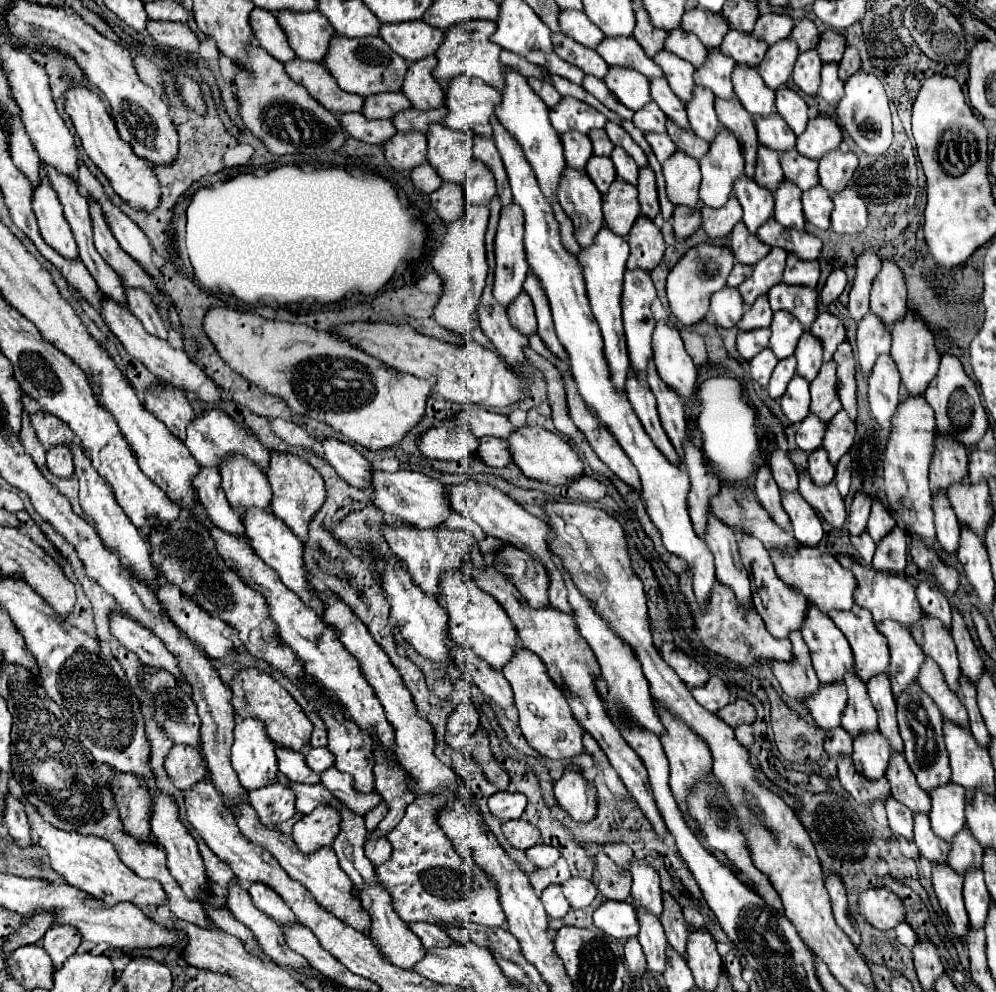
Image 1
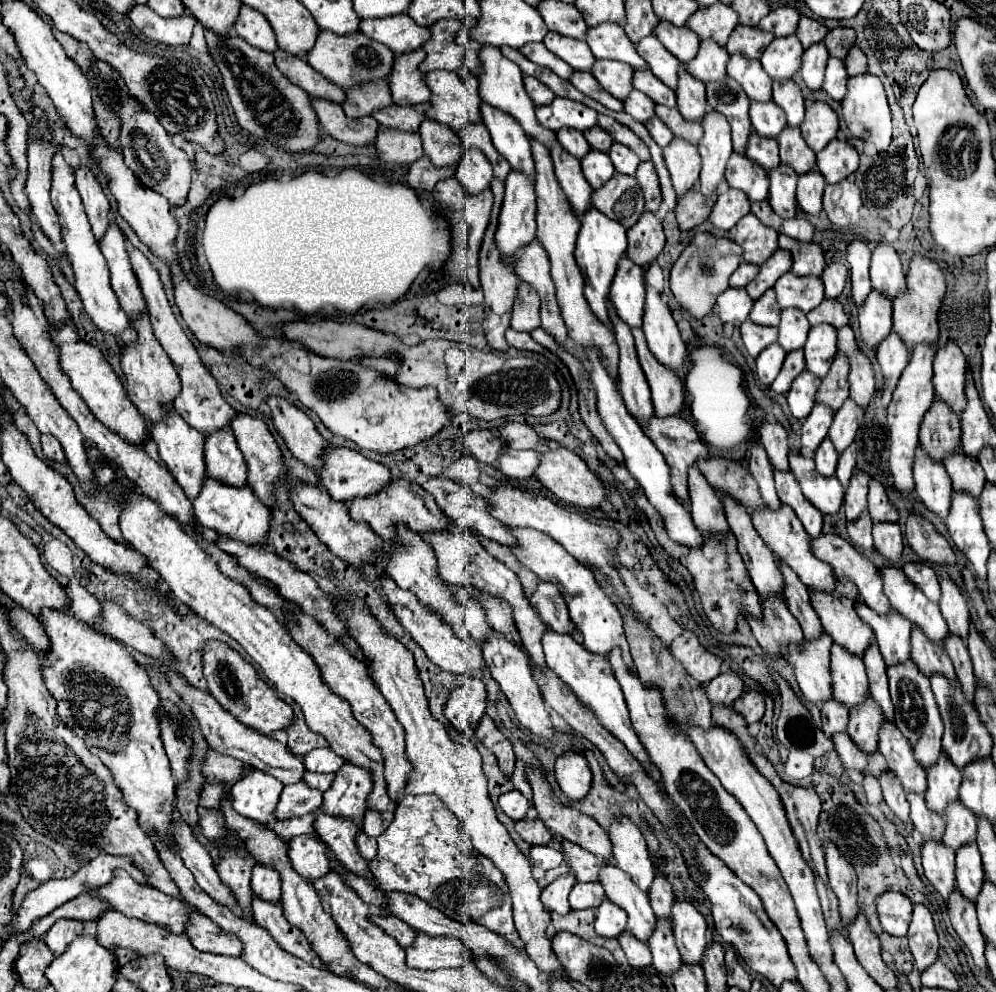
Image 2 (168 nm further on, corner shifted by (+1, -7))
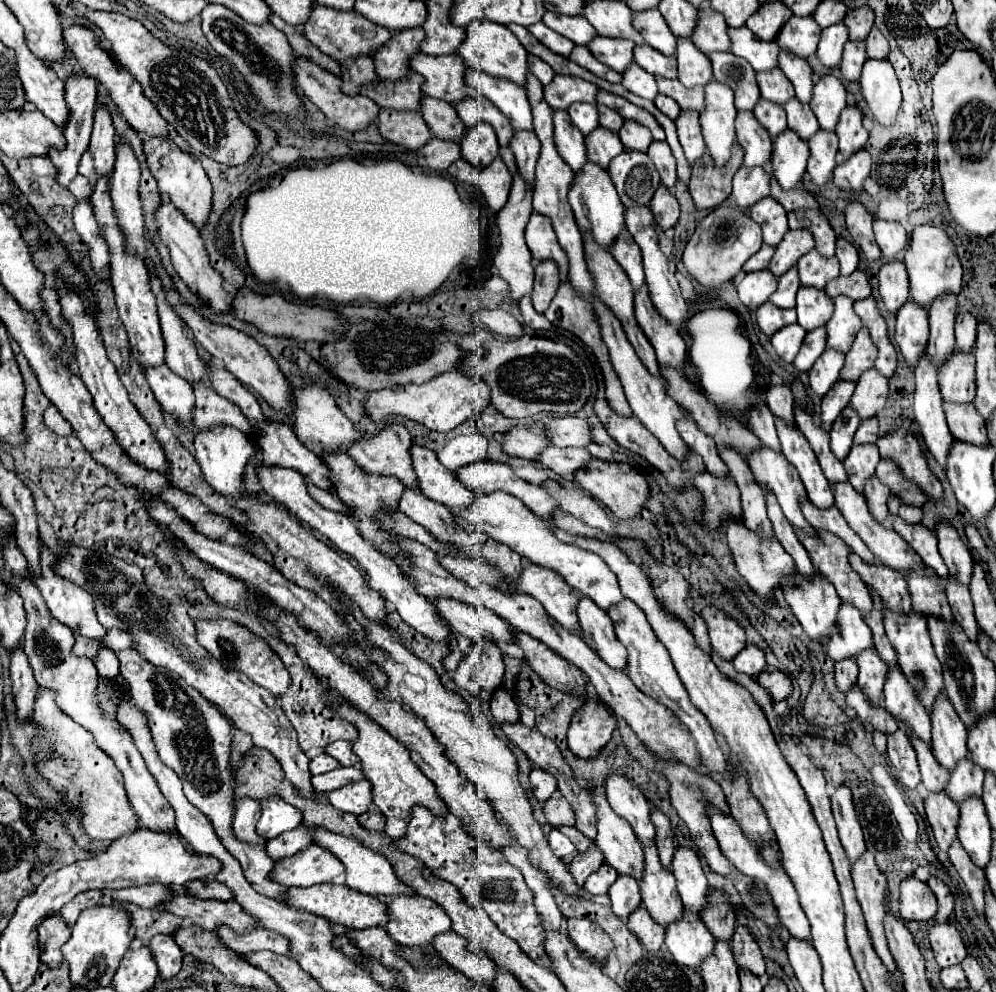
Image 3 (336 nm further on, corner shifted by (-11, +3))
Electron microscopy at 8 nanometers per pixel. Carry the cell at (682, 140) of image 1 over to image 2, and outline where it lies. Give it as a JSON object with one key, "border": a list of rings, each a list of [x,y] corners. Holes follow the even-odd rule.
{"border":[[[656,105],[656,115],[666,123],[666,127],[674,133],[674,137],[686,139],[694,147],[698,147],[700,137],[702,137],[702,127],[698,123],[686,121],[676,109],[668,109],[664,105]]]}

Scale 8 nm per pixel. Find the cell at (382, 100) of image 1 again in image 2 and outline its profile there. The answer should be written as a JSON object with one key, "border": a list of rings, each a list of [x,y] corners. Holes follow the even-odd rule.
{"border":[[[364,83],[346,93],[346,101],[342,107],[348,117],[360,119],[392,105],[394,103],[388,91],[388,83]]]}

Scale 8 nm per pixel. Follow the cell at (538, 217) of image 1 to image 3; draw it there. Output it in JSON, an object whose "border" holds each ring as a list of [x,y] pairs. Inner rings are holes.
{"border":[[[468,67],[468,85],[490,99],[512,123],[514,129],[532,129],[532,113],[526,97],[526,89],[520,85],[512,85],[512,81],[488,77],[488,73],[480,73],[480,69]]]}

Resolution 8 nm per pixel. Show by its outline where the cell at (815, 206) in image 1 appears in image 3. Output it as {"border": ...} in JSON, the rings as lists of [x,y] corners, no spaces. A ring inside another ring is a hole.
{"border":[[[824,129],[816,131],[816,137],[812,137],[810,145],[810,157],[808,157],[808,173],[816,185],[824,185],[830,181],[832,171],[838,161],[838,141],[836,133],[828,133]]]}

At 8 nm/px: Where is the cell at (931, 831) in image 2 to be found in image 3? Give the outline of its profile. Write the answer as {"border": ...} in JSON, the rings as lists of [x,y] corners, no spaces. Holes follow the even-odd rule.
{"border":[[[910,737],[912,745],[918,755],[918,765],[922,773],[922,783],[928,791],[942,791],[948,783],[948,771],[934,759],[930,745],[924,745],[924,741],[916,741],[916,737]]]}

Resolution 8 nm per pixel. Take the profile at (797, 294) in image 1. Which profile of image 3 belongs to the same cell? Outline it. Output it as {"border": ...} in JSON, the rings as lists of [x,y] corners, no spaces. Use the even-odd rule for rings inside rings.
{"border":[[[812,249],[804,257],[800,257],[798,273],[804,287],[824,289],[830,279],[836,279],[840,275],[840,265],[836,257],[820,257],[820,253]]]}

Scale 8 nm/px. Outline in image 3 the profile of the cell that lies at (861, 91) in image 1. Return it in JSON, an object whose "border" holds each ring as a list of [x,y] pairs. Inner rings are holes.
{"border":[[[866,59],[862,77],[860,77],[860,85],[862,85],[862,95],[868,103],[874,119],[880,125],[890,127],[894,123],[896,113],[902,103],[900,85],[898,85],[898,79],[896,79],[896,73],[894,73],[894,67],[890,65],[890,61]]]}

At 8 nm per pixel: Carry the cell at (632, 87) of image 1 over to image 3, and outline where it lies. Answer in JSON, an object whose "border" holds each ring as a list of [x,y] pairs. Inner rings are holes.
{"border":[[[596,35],[590,43],[588,49],[592,51],[592,55],[596,55],[598,61],[602,61],[604,65],[612,67],[618,73],[624,73],[624,69],[634,61],[632,49],[634,49],[634,41],[628,39],[606,39]]]}

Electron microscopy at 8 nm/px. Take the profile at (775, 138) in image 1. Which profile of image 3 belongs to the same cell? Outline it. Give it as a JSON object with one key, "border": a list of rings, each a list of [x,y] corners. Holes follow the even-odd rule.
{"border":[[[776,67],[774,73],[758,73],[756,81],[762,97],[768,101],[784,105],[790,97],[794,97],[792,83],[788,81],[788,77],[784,77],[784,73],[780,73],[780,67]]]}

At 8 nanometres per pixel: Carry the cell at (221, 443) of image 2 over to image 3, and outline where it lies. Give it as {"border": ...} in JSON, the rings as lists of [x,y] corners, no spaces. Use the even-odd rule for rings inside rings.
{"border":[[[192,385],[192,387],[196,395],[196,421],[194,421],[196,429],[210,429],[218,423],[224,423],[240,429],[244,435],[250,433],[252,423],[226,397],[220,397],[208,385]]]}

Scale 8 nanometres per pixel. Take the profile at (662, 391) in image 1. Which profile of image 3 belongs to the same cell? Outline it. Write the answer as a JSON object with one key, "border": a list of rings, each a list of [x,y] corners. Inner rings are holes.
{"border":[[[644,283],[644,289],[638,289],[634,293],[634,315],[640,329],[656,349],[658,363],[666,367],[682,369],[686,359],[686,343],[680,331],[672,329],[672,325],[668,325],[668,321],[664,321],[664,317],[656,313],[656,307],[648,297],[646,283]]]}

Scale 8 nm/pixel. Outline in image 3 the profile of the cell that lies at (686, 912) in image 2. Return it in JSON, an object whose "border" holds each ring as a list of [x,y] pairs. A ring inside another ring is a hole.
{"border":[[[676,845],[672,859],[672,871],[678,881],[678,893],[688,911],[700,913],[706,905],[708,883],[700,865],[700,857],[692,847]]]}

